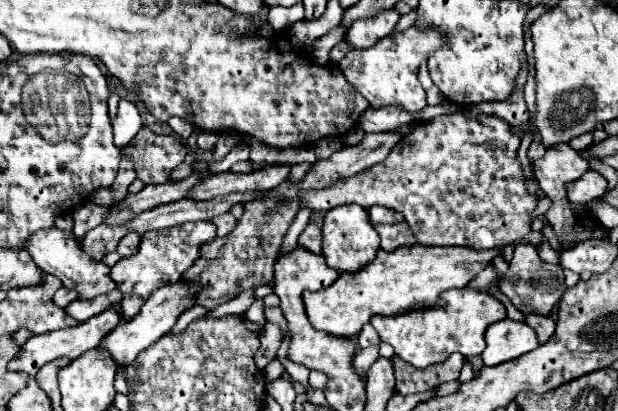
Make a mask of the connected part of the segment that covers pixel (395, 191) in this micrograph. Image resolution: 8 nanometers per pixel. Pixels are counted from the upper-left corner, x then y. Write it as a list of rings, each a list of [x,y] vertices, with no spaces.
[[[496,115],[436,117],[414,127],[384,161],[356,177],[322,191],[302,193],[302,207],[328,211],[344,203],[358,203],[364,209],[382,205],[404,215],[420,245],[502,249],[530,233],[530,211],[536,207],[536,199],[524,187],[516,159],[518,145],[520,137],[512,133],[510,123]]]

